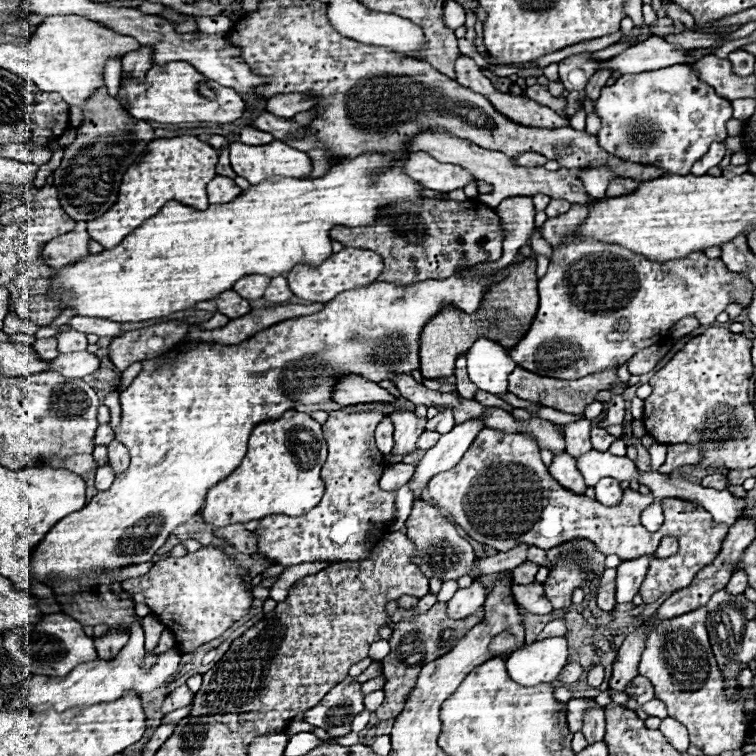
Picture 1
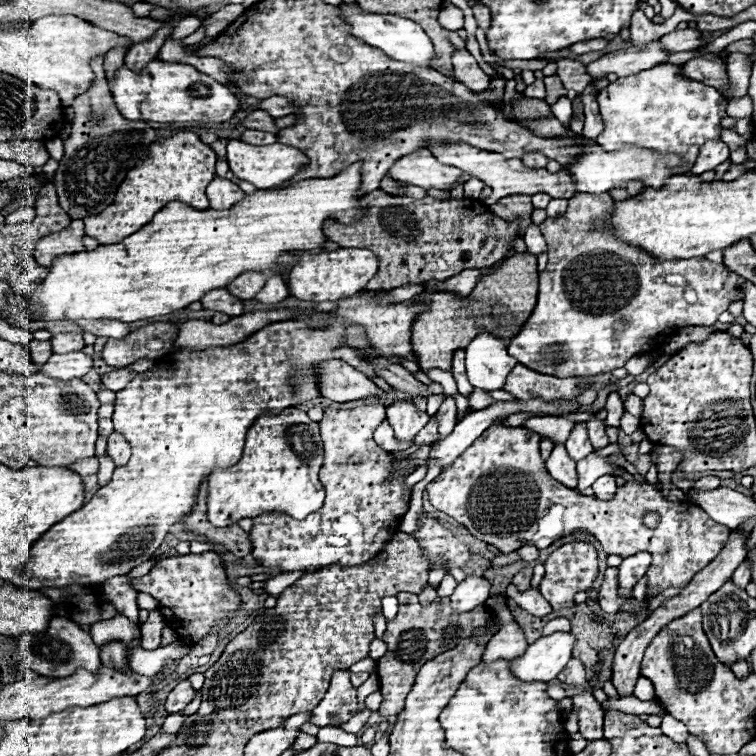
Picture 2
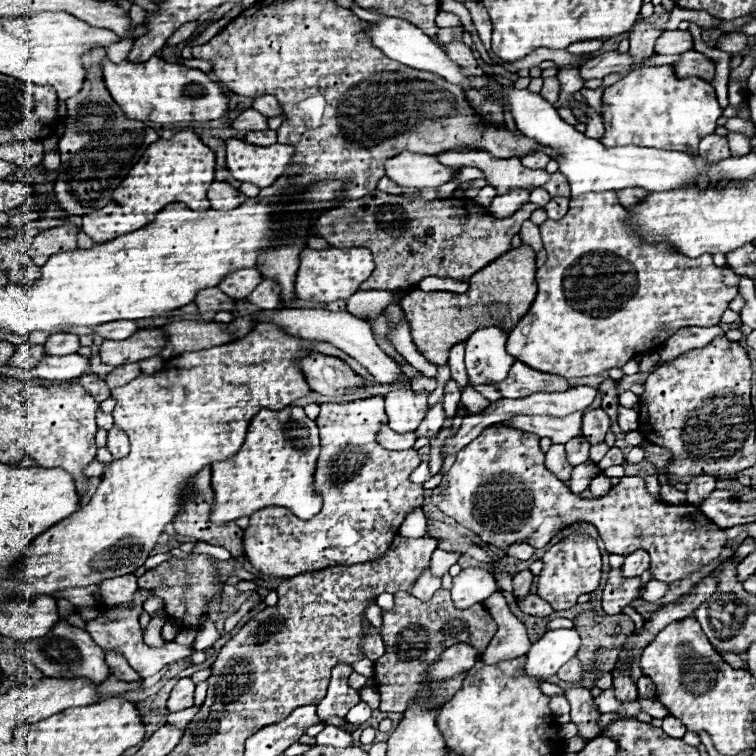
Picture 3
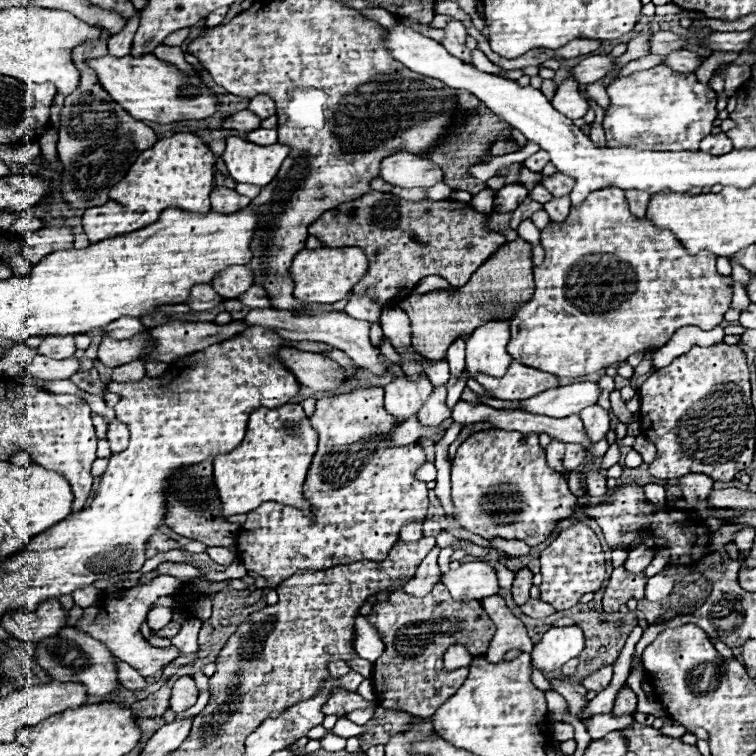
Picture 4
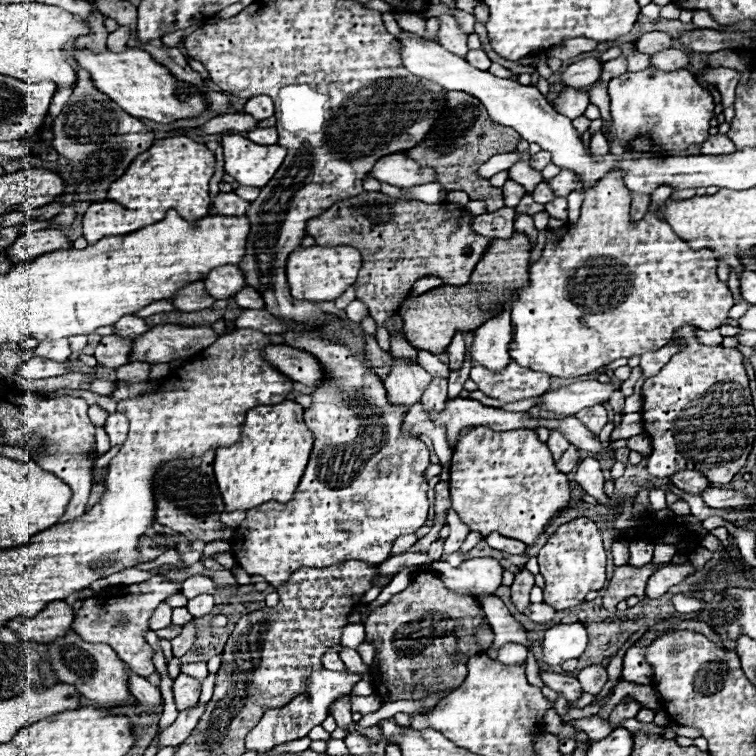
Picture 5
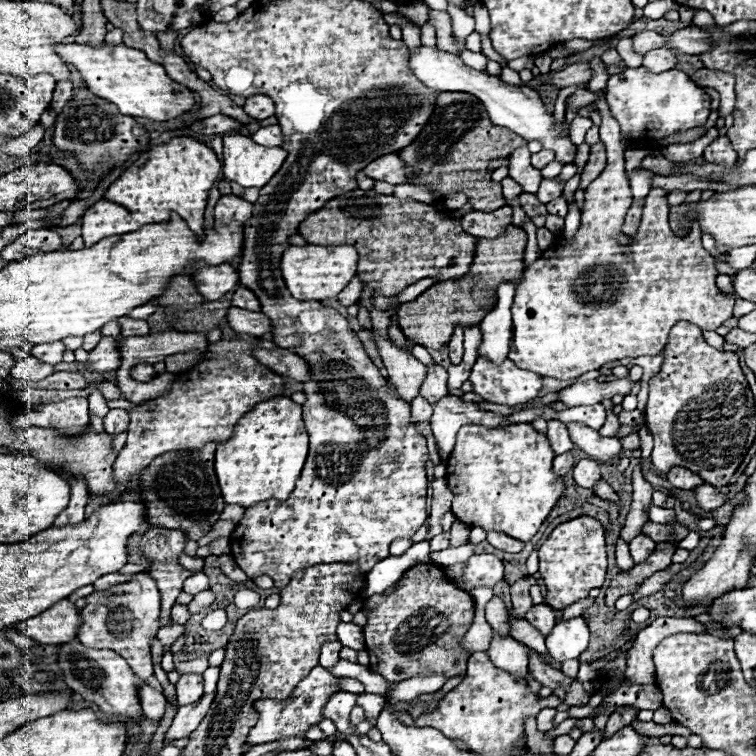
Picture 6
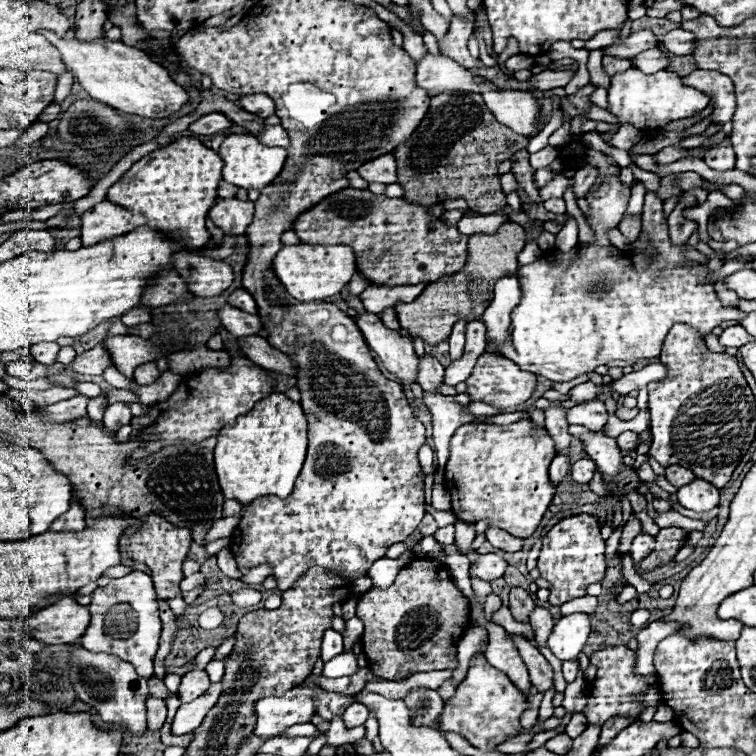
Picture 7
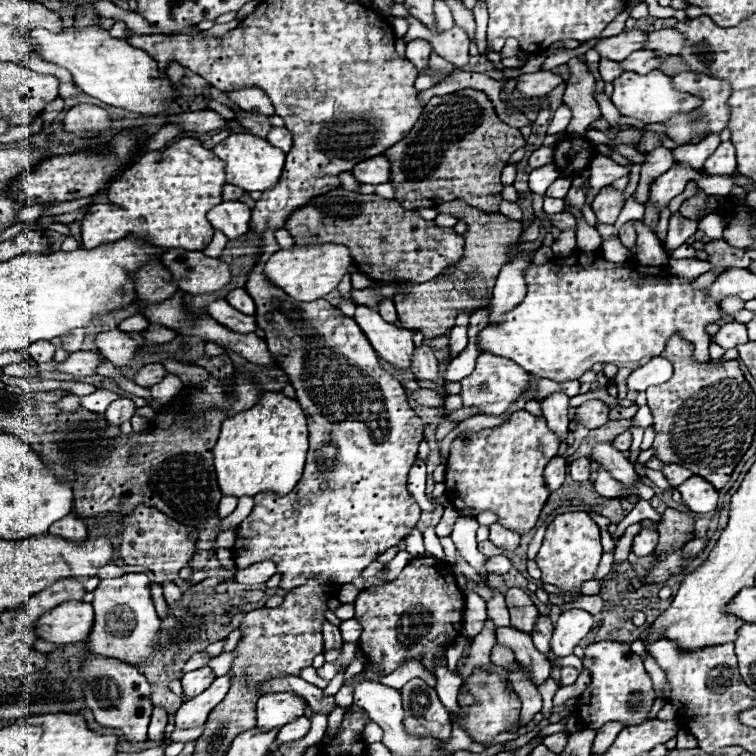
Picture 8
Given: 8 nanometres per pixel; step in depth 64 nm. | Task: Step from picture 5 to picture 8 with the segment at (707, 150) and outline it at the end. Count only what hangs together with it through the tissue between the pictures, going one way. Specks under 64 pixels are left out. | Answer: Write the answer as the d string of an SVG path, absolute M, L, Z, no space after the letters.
M722 142L714 150L714 154L704 162L704 168L710 174L718 174L718 176L732 174L736 170L736 150L734 150L732 142Z

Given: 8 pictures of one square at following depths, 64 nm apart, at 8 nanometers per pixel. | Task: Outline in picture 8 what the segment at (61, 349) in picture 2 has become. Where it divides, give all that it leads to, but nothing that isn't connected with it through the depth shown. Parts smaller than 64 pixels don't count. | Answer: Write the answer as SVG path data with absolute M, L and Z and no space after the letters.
M34 342L28 346L28 352L36 362L50 362L54 358L54 350L56 346L52 346L50 342Z

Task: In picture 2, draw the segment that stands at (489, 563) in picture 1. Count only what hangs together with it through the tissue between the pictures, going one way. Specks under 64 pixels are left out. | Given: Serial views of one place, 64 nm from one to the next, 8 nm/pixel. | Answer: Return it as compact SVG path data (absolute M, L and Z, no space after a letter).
M512 552L512 554L498 554L498 556L494 556L490 560L490 568L502 568L502 566L508 566L512 562L518 562L518 560L522 560L522 558L518 558L516 552Z

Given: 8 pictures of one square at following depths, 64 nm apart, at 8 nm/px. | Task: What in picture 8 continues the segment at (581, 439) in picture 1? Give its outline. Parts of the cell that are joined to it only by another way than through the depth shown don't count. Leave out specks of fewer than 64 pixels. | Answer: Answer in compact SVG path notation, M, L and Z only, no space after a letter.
M554 456L544 470L544 480L546 480L548 490L560 488L564 478L566 478L566 460L562 456Z

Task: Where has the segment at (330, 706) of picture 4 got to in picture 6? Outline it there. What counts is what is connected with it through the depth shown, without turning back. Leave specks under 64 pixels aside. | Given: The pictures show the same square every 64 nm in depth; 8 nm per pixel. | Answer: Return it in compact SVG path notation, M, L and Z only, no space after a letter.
M363 693L358 695L356 706L360 706L360 708L364 710L366 718L374 720L374 718L377 718L378 714L380 714L380 710L382 710L382 706L384 706L385 703L386 699L384 697Z

